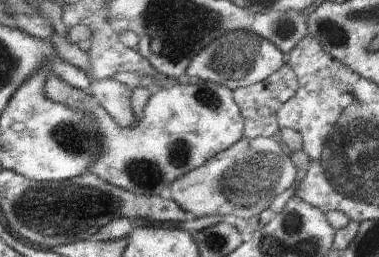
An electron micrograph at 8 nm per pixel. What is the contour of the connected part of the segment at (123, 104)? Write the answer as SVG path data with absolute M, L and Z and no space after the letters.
M113 77L92 80L89 92L93 99L110 115L115 127L128 128L134 123L130 97L132 88Z

